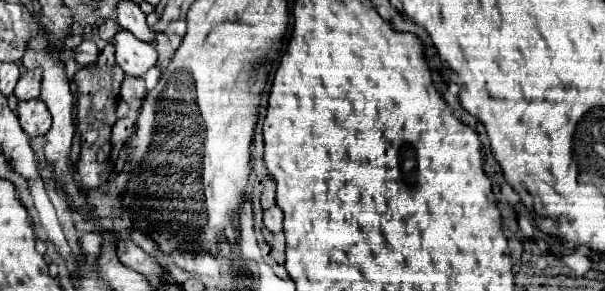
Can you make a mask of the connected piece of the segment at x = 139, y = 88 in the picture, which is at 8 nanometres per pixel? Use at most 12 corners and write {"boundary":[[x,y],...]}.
{"boundary":[[125,76],[121,98],[139,110],[147,88],[143,78]]}

